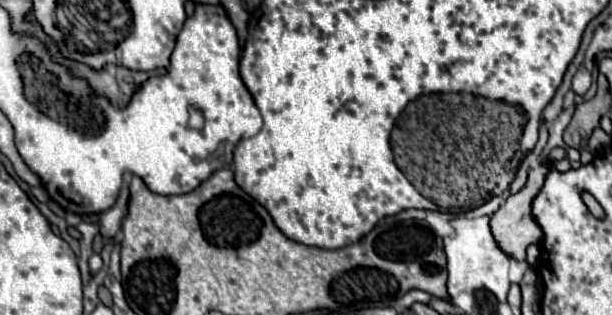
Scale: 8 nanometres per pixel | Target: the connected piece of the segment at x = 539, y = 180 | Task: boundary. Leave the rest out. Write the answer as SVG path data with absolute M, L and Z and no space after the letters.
M562 147L552 149L552 153L550 153L536 169L530 171L526 187L524 187L520 193L510 195L510 197L506 199L506 203L504 203L504 205L492 215L492 219L490 219L492 235L494 235L494 239L500 243L500 249L506 251L506 253L510 253L510 255L516 257L518 261L524 261L524 259L526 259L526 247L528 247L528 245L532 245L532 243L534 243L534 245L540 245L540 243L542 243L544 233L542 233L540 225L536 223L536 219L532 217L532 201L534 201L534 197L538 195L538 191L542 189L550 165L556 163L556 161L560 161L560 159L564 159L564 157L566 157L566 149L562 149Z

